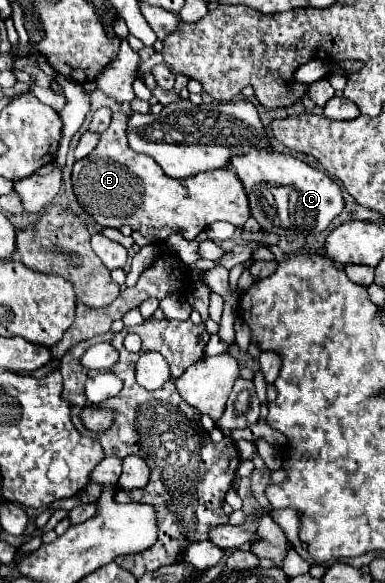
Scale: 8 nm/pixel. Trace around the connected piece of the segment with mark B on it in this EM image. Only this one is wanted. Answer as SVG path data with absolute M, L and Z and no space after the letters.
M123 110L113 112L111 126L101 134L97 148L73 166L73 192L83 210L101 226L121 228L129 224L149 240L165 242L171 234L195 240L199 232L217 220L231 222L239 228L247 222L251 214L249 200L231 166L175 180L167 176L151 156L129 148L127 120L129 114Z

